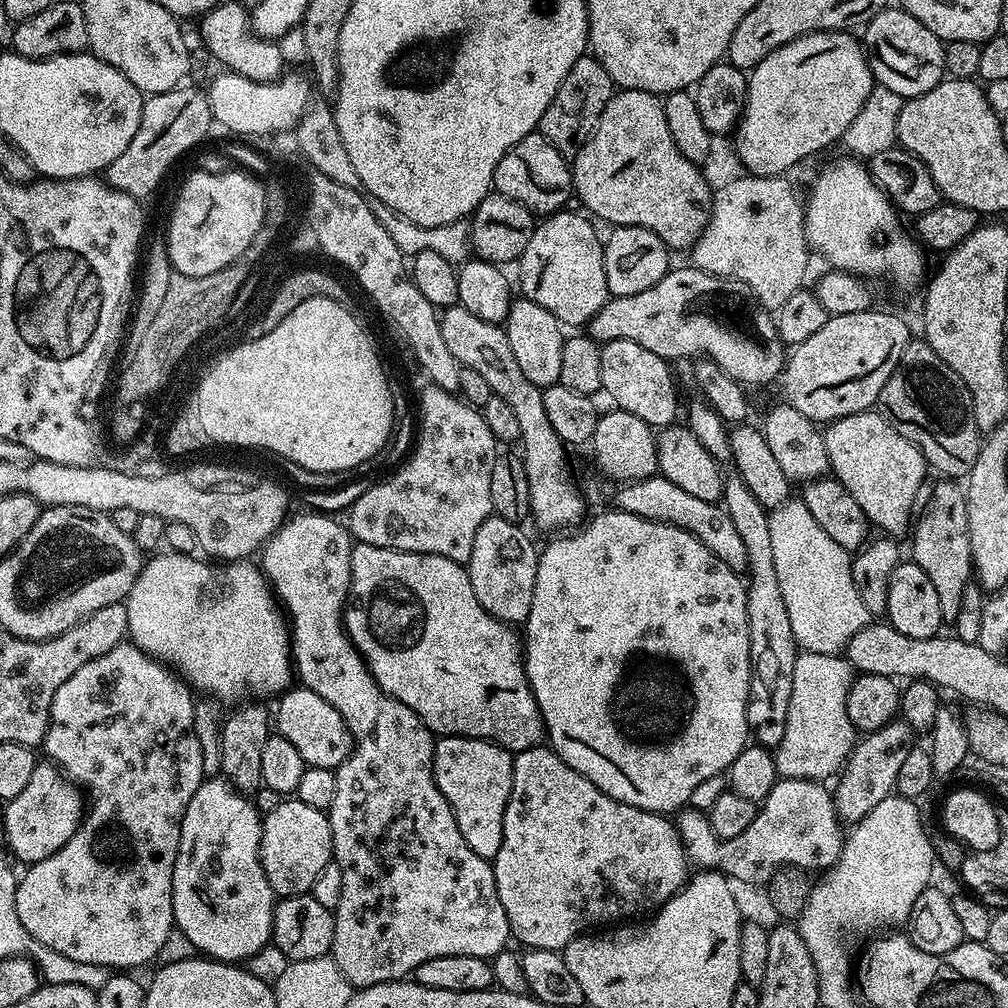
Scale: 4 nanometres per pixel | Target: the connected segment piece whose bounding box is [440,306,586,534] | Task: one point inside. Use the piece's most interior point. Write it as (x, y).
(481, 346)

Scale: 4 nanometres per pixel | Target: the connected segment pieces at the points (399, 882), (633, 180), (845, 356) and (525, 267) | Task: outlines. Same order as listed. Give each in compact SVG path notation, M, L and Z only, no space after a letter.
M315 510L303 511L297 516L289 515L286 522L281 524L280 529L265 542L264 547L258 553L258 567L267 578L277 601L286 613L286 620L290 625L292 662L299 683L303 687L314 690L314 694L318 694L318 698L326 698L326 702L330 702L330 706L334 706L334 710L338 710L338 714L342 714L352 735L352 752L340 763L340 767L335 769L334 802L327 810L332 831L332 859L334 868L340 871L340 893L336 896L336 904L334 903L334 932L330 953L332 961L336 963L338 970L342 970L342 974L353 989L359 990L375 984L385 984L391 980L411 977L416 968L422 966L422 962L426 962L430 958L442 958L446 954L470 954L485 958L497 956L500 952L505 951L507 944L504 943L509 943L510 940L506 910L502 910L502 902L498 898L491 863L478 854L474 854L474 850L470 850L470 846L466 846L466 838L462 838L462 830L458 830L454 810L442 794L442 790L438 790L432 769L432 759L436 749L434 733L420 721L418 714L414 714L414 710L410 710L392 696L387 696L380 689L374 682L360 652L352 645L348 631L344 628L344 603L348 601L348 587L352 584L350 582L350 558L354 541L347 527L341 521L340 524L336 521L339 519Z
M626 88L613 94L610 102L606 102L606 110L602 110L590 138L578 154L571 157L570 167L575 199L580 199L597 221L605 220L608 226L636 224L639 228L649 228L662 238L670 250L691 249L707 228L712 210L713 185L708 185L707 178L700 173L701 165L687 160L678 146L674 146L670 126L666 126L663 99L652 92Z
M876 311L829 316L822 330L810 334L806 342L795 345L787 353L782 369L783 399L792 404L794 410L806 414L806 418L810 418L817 425L827 426L838 418L869 411L879 401L882 386L886 386L894 366L898 366L902 350L906 350L910 343L910 335L908 336L908 324L902 317L895 316L892 312Z
M568 211L553 212L537 223L530 242L518 261L518 267L520 267L518 288L519 291L520 288L524 291L521 292L523 299L538 302L538 306L542 306L542 310L550 310L550 314L554 314L554 318L558 318L561 325L580 324L580 326L584 326L594 318L594 314L598 314L598 310L602 310L602 306L610 299L606 286L604 245L602 236L596 233L595 226L597 227L597 225L587 215L579 216L576 212Z

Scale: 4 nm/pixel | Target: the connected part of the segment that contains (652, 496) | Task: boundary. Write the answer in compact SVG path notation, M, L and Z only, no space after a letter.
M661 474L617 484L600 480L586 481L585 484L582 484L583 491L589 497L591 497L590 495L596 496L600 492L602 499L612 503L609 505L615 506L626 514L638 514L638 518L678 526L682 530L694 534L694 538L698 538L698 542L702 542L702 546L706 546L706 550L710 550L718 558L722 558L722 562L726 562L726 566L730 566L732 572L740 574L747 569L746 542L742 542L737 527L734 526L734 522L730 522L730 514L719 503L694 498L692 494L688 494Z

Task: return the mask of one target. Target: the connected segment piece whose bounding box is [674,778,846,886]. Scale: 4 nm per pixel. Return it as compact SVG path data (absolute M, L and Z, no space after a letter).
M777 779L770 794L762 801L762 810L757 811L754 822L750 822L750 826L746 826L746 830L742 830L738 838L729 840L722 840L714 834L707 815L703 811L681 811L675 817L674 823L680 832L680 841L684 844L684 854L693 865L700 864L696 866L701 869L723 872L733 881L741 880L744 884L760 884L760 886L767 885L771 876L784 865L805 870L813 870L812 868L827 870L840 857L840 852L844 849L846 832L845 829L840 829L842 821L836 814L836 801L833 793L829 789L827 792L824 786L823 783L814 780Z

